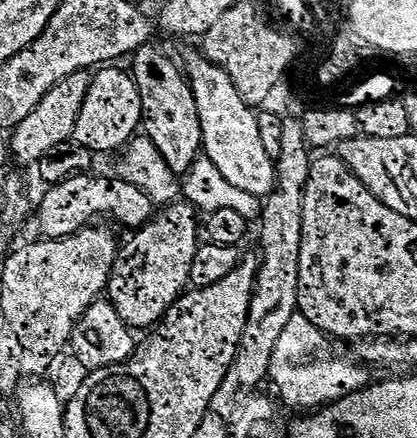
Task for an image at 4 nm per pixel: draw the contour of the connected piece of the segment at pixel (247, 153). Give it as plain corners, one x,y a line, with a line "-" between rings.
192,57
183,62
182,68
192,85
194,103
198,103
198,119
204,136
203,152
214,159
218,171
222,171
234,187
250,191
250,195
255,197
266,198
276,186
276,167
266,147
262,147
262,139
258,139
257,114
253,106
246,104
242,95
238,95
227,71
207,57

